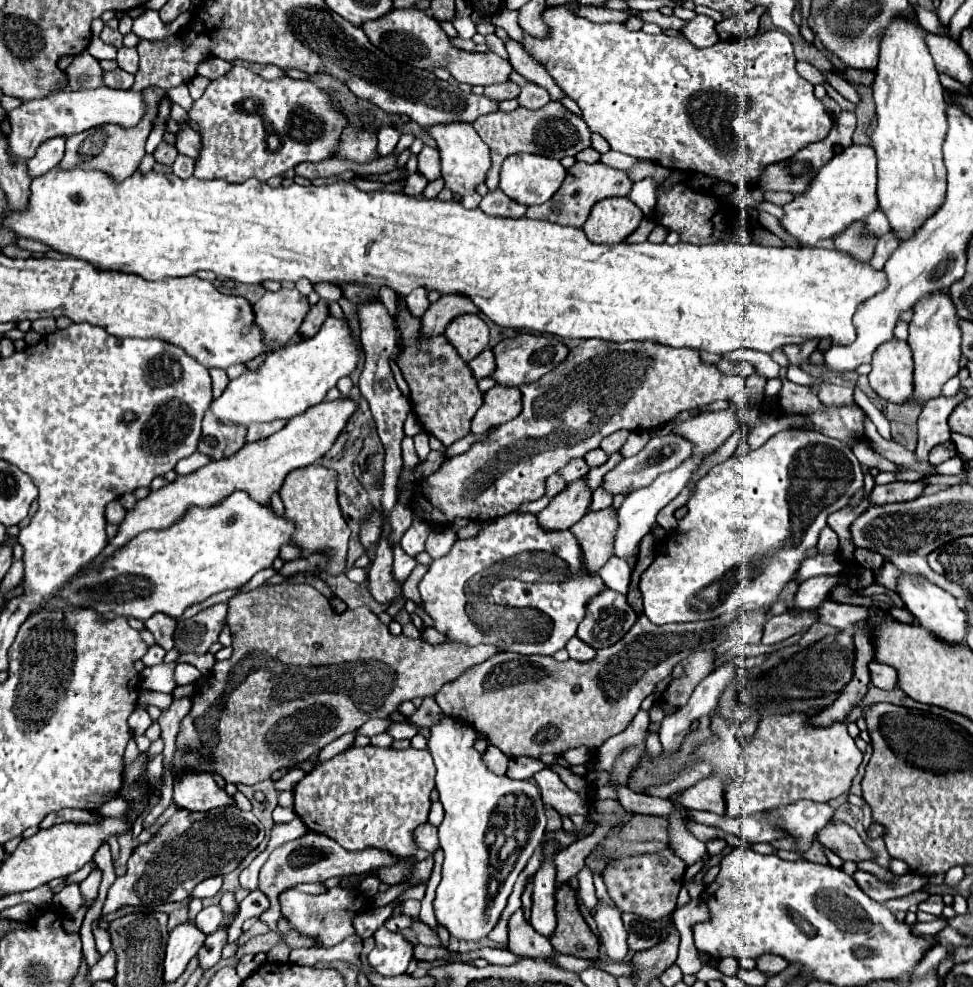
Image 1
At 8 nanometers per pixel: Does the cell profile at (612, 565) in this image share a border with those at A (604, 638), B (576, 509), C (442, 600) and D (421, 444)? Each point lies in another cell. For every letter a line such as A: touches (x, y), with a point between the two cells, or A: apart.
A: touches (616, 591)
B: apart
C: touches (602, 580)
D: apart

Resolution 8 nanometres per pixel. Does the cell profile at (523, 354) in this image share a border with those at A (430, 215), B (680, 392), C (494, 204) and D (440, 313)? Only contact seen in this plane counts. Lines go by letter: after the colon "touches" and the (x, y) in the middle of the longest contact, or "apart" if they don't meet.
A: touches (553, 336)
B: touches (547, 372)
C: apart
D: apart

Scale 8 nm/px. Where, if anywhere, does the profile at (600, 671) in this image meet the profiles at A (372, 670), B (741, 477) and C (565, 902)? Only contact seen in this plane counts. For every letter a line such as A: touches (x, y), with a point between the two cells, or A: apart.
A: touches (463, 672)
B: touches (672, 622)
C: apart

